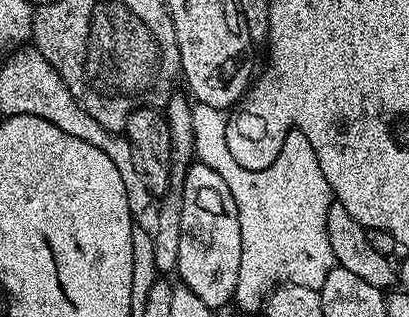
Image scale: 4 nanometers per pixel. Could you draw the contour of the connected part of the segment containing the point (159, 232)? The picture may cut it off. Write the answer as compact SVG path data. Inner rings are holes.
M181 94L170 97L170 101L164 105L164 119L167 130L171 138L171 158L170 158L170 181L174 189L171 189L166 196L161 199L161 204L156 214L156 230L153 229L154 237L154 262L157 273L169 275L177 269L180 252L180 214L182 213L182 191L183 181L186 180L186 172L195 159L194 154L194 123L192 114L194 109L191 101Z

